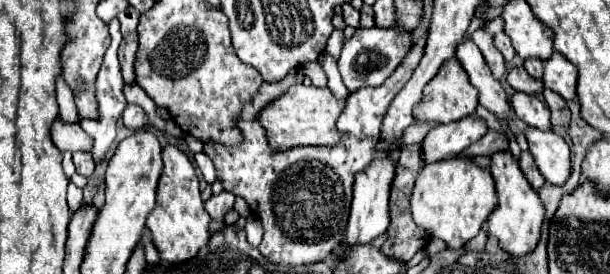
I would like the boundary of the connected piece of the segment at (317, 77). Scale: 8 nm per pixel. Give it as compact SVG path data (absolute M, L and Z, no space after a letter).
M319 61L311 62L303 70L305 70L305 76L311 78L312 85L317 87L327 86L328 79Z

